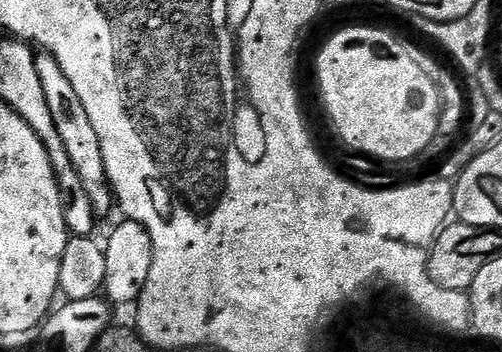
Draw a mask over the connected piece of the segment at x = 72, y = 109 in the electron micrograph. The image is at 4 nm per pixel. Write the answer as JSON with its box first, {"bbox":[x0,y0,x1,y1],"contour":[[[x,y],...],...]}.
{"bbox":[35,51,117,217],"contour":[[[40,51],[35,57],[37,62],[37,75],[41,78],[41,87],[45,90],[45,98],[49,101],[49,111],[53,113],[53,123],[61,133],[61,139],[65,142],[65,150],[85,185],[85,192],[89,194],[89,200],[93,202],[93,210],[96,217],[107,216],[116,207],[117,201],[111,190],[111,183],[107,180],[105,170],[105,158],[101,154],[101,138],[97,138],[97,130],[93,130],[93,122],[77,90],[73,90],[69,78],[65,78],[65,70],[49,53]]]}

